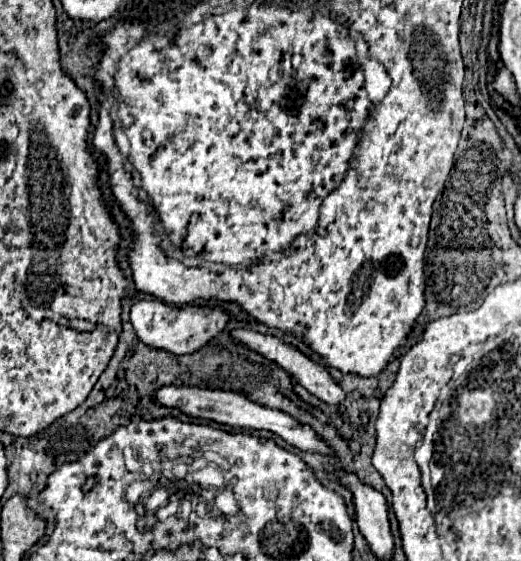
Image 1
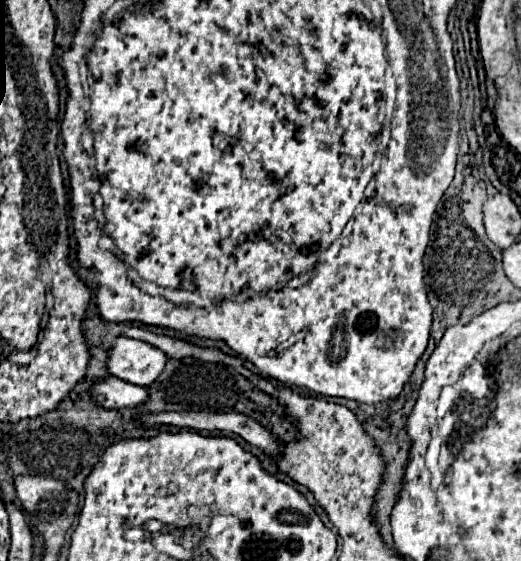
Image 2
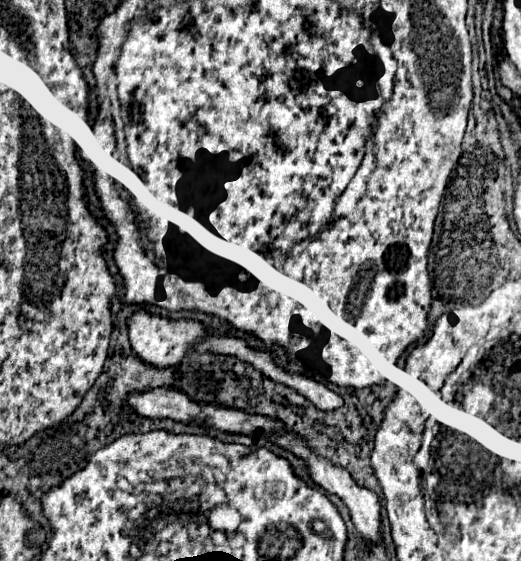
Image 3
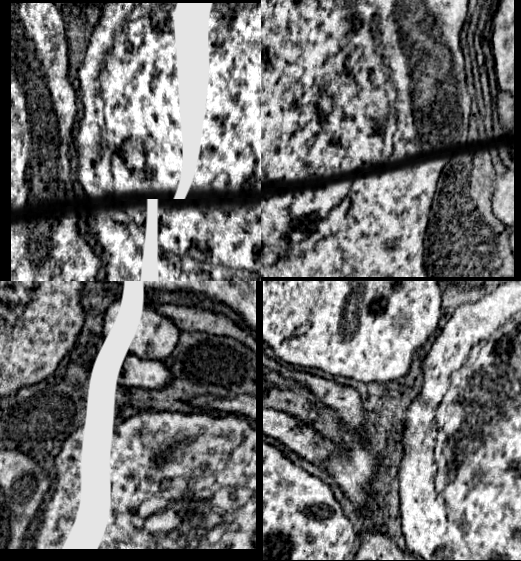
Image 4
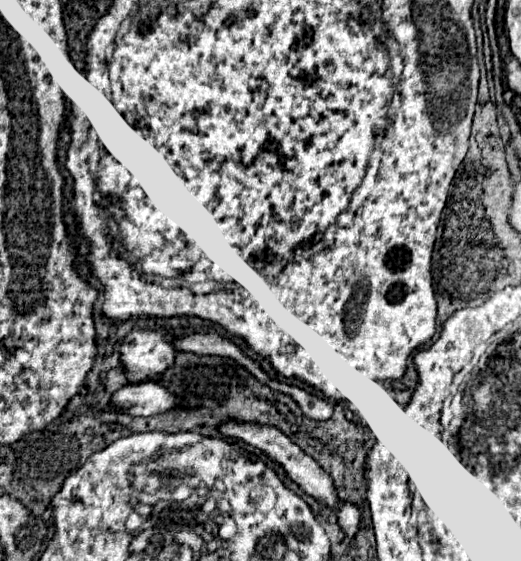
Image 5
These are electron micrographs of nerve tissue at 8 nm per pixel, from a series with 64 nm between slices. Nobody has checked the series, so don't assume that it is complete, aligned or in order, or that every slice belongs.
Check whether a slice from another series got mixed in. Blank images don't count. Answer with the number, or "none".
none

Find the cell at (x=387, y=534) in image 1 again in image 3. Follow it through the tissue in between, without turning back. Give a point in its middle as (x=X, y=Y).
(x=365, y=506)

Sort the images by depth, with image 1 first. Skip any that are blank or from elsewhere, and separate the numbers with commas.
1, 3, 5, 4, 2

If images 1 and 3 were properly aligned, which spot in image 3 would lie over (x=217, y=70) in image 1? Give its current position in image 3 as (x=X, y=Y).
(x=228, y=55)

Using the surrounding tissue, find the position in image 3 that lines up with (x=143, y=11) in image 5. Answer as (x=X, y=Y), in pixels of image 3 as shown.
(x=147, y=1)

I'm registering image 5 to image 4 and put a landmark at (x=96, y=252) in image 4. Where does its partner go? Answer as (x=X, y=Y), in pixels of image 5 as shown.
(x=82, y=287)

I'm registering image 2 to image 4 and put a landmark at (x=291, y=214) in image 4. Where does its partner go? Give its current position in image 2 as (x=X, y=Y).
(x=294, y=238)

